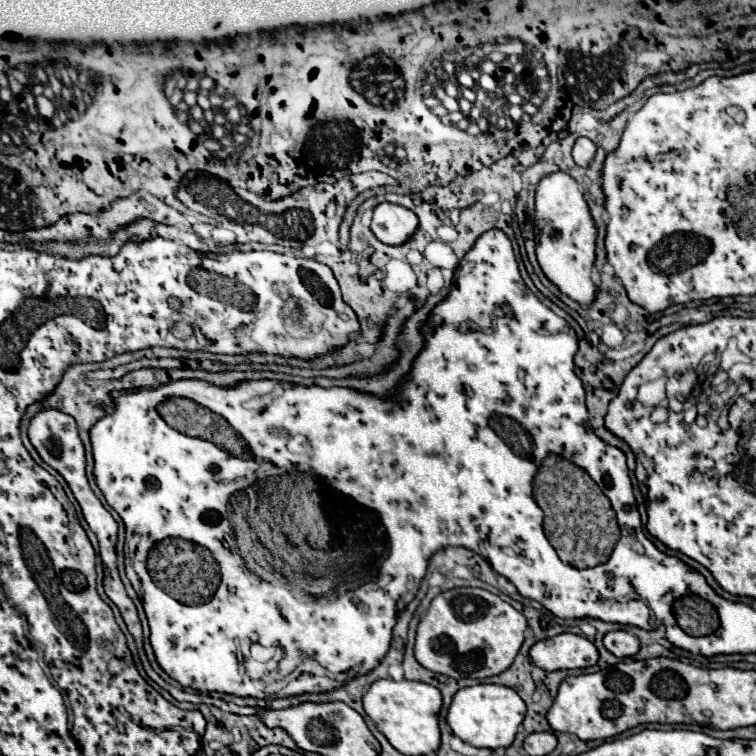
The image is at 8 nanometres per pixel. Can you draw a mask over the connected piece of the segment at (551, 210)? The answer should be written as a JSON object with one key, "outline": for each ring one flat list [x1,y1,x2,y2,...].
{"outline":[[565,172,545,176,537,186,535,196,535,232,537,232,537,260,545,276,571,300,581,306,593,304,597,286,591,280,595,266,595,238,597,228,589,216,589,206,581,196,579,184]]}

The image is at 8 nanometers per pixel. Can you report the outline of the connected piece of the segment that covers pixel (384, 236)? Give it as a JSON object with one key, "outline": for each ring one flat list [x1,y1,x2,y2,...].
{"outline":[[383,202,373,212,371,230,383,244,389,246,401,246,407,240,411,240,417,226,419,226,417,216,411,210,397,204]]}

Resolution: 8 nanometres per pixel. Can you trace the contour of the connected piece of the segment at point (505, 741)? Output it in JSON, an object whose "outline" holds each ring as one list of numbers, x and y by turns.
{"outline":[[477,684,459,690,453,696,447,722,455,736,475,748,509,748,513,744,519,724,525,718,525,702,513,688,497,684]]}

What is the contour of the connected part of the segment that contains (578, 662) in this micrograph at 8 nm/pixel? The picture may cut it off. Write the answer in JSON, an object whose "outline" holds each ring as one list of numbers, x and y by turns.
{"outline":[[559,634,539,640,531,646,529,656,541,670,547,672,589,668,599,660,597,648,585,636,577,634]]}

